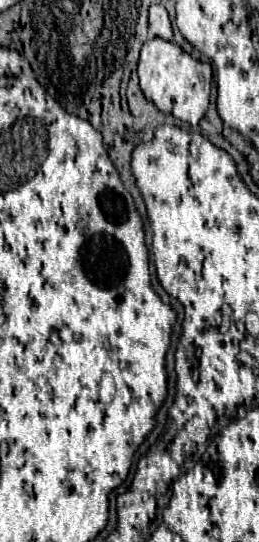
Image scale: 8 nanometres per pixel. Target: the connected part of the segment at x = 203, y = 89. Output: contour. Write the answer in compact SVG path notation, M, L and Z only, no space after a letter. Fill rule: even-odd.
M155 37L143 45L137 71L139 71L139 87L147 101L151 101L161 113L169 113L175 119L191 123L193 127L199 125L209 107L209 93L213 83L209 63L195 61L179 45Z

